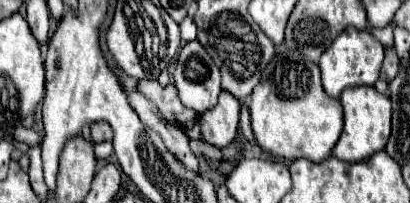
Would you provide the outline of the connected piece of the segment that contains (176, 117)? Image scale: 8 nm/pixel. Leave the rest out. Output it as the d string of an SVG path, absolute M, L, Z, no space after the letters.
M141 80L139 82L139 90L143 92L143 96L147 100L151 100L159 112L173 124L183 124L185 120L189 118L195 118L197 114L193 110L187 110L179 96L177 96L177 90L173 84L167 84L167 86L159 86L157 80Z

